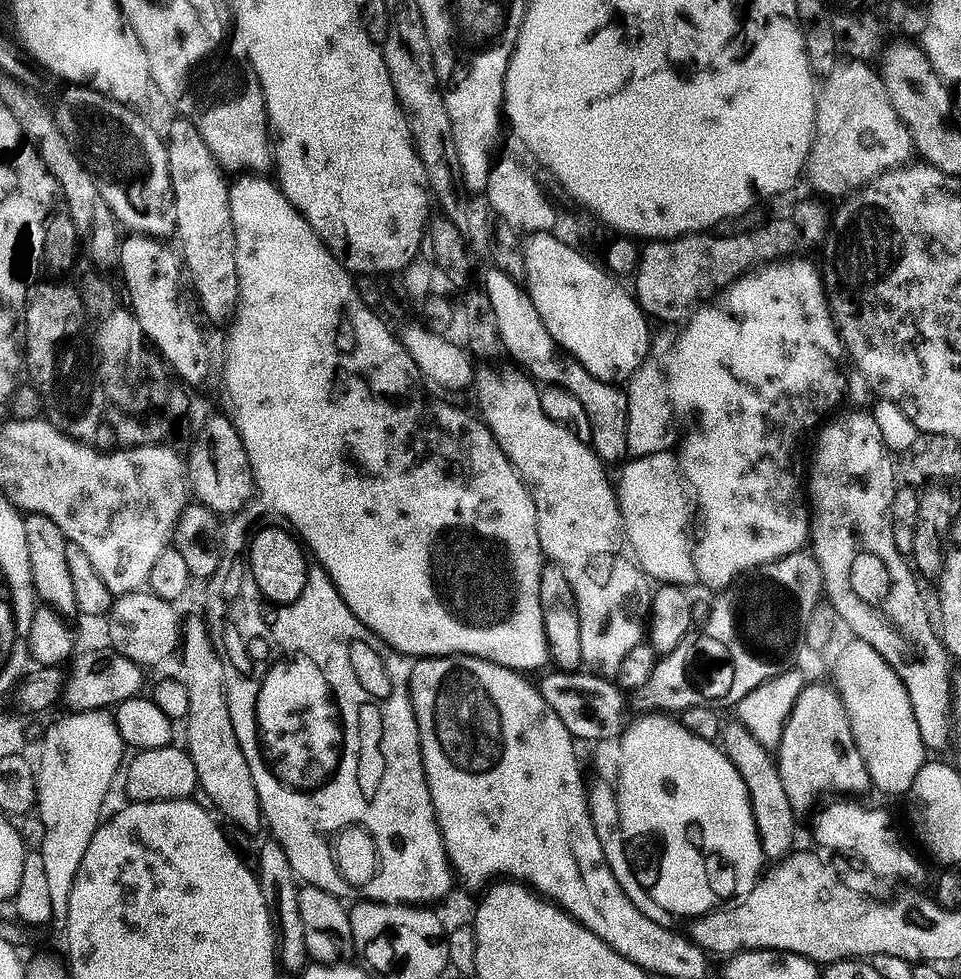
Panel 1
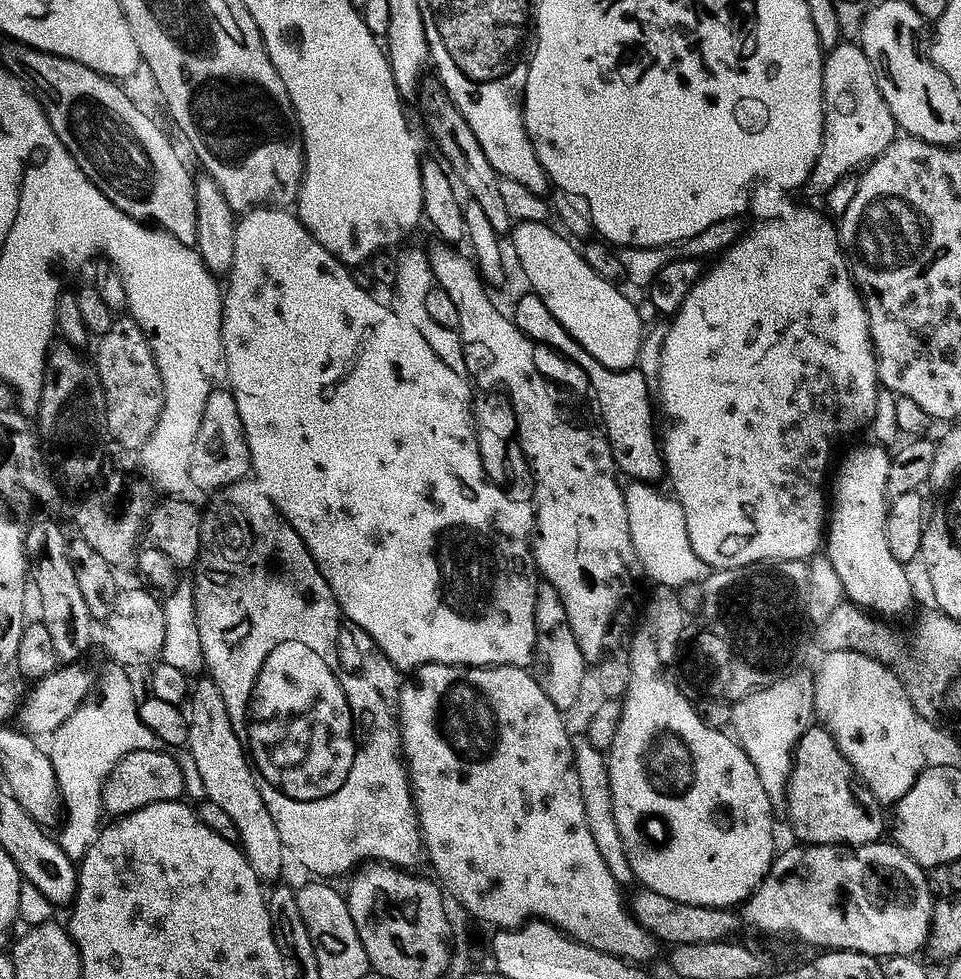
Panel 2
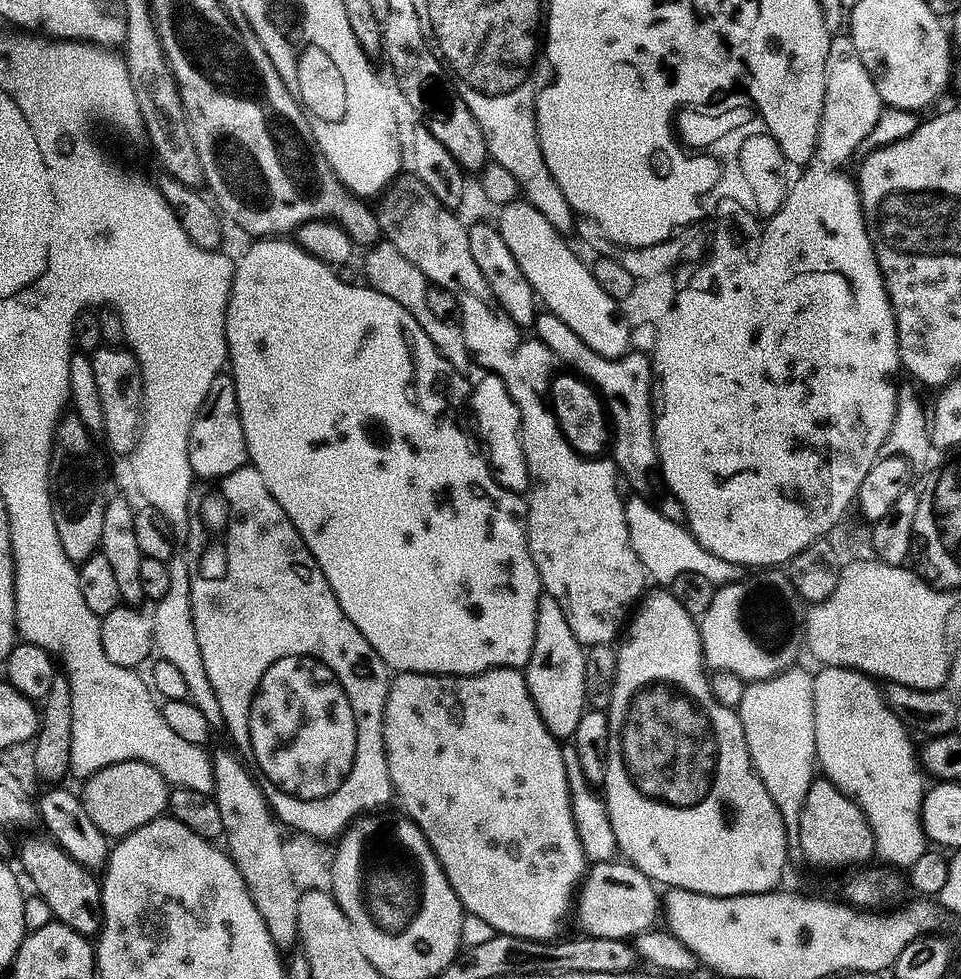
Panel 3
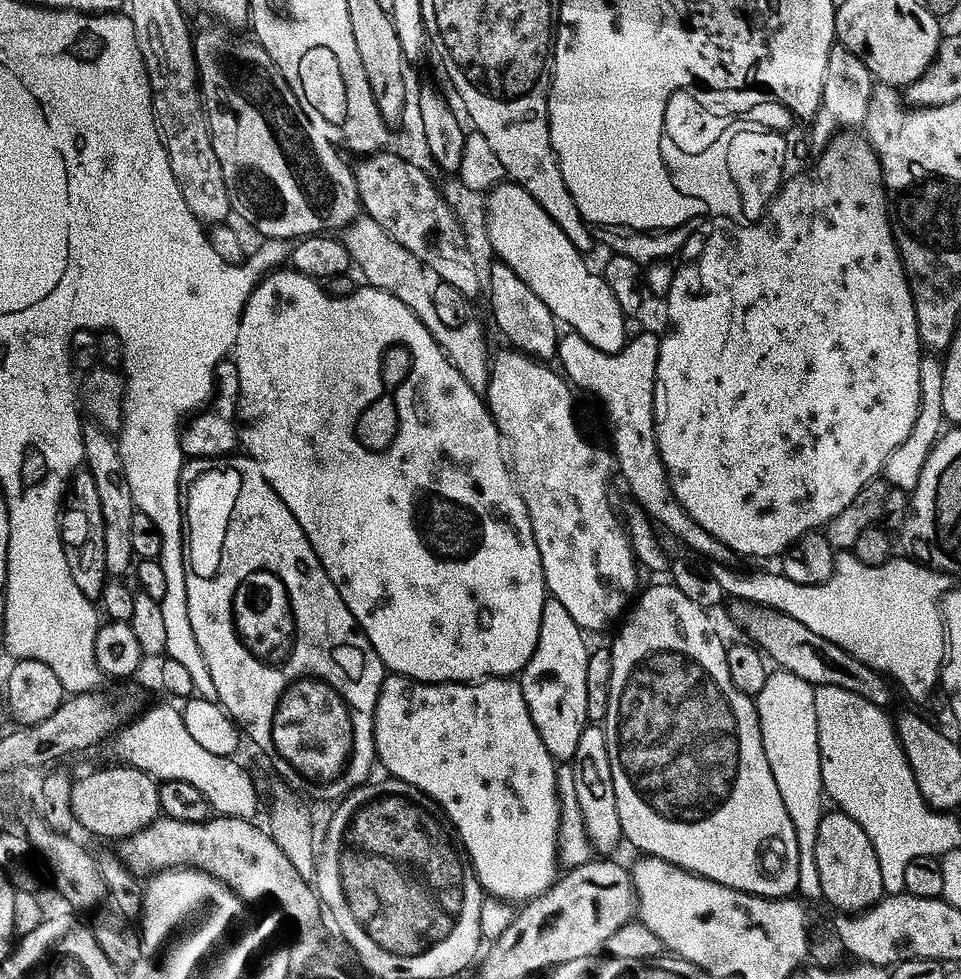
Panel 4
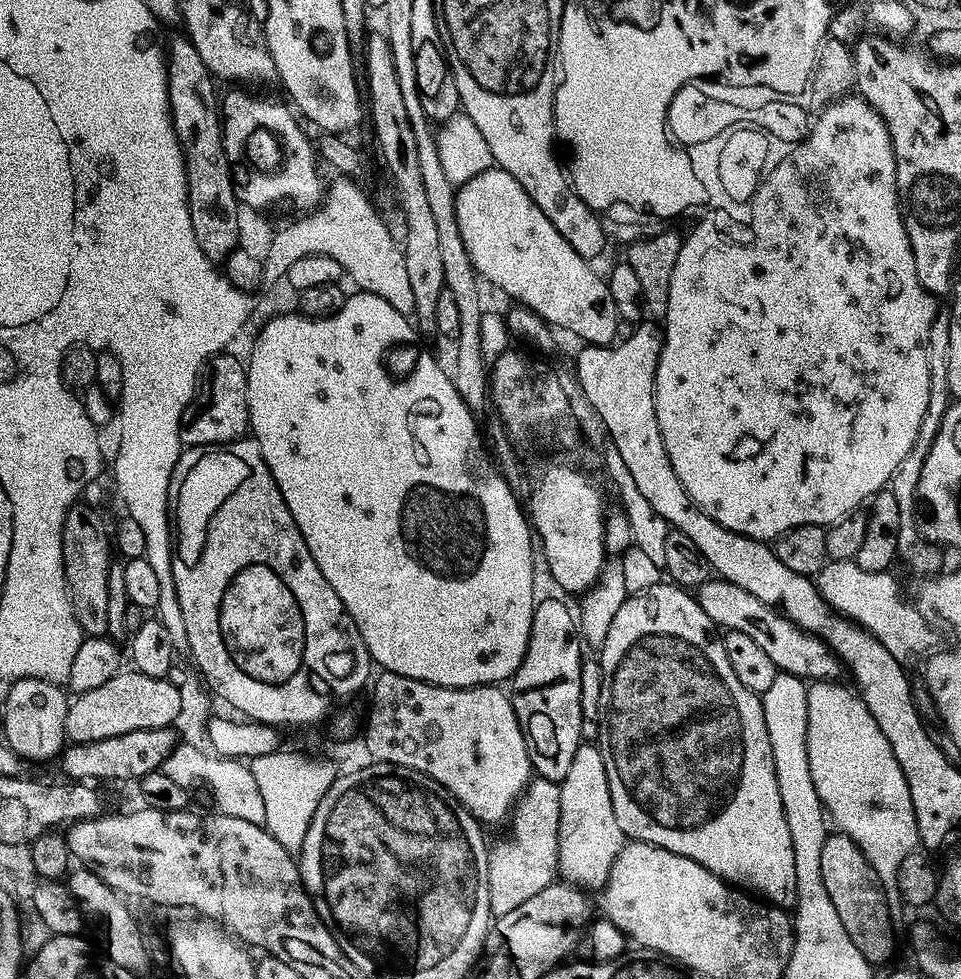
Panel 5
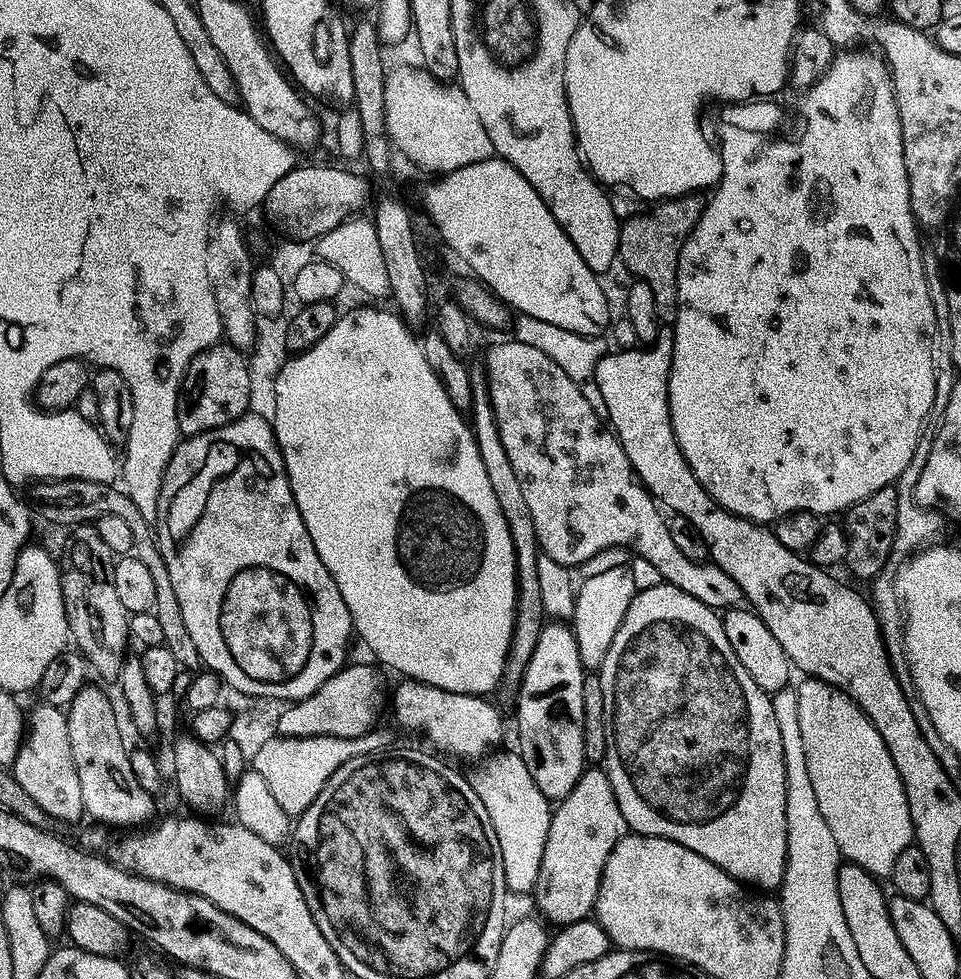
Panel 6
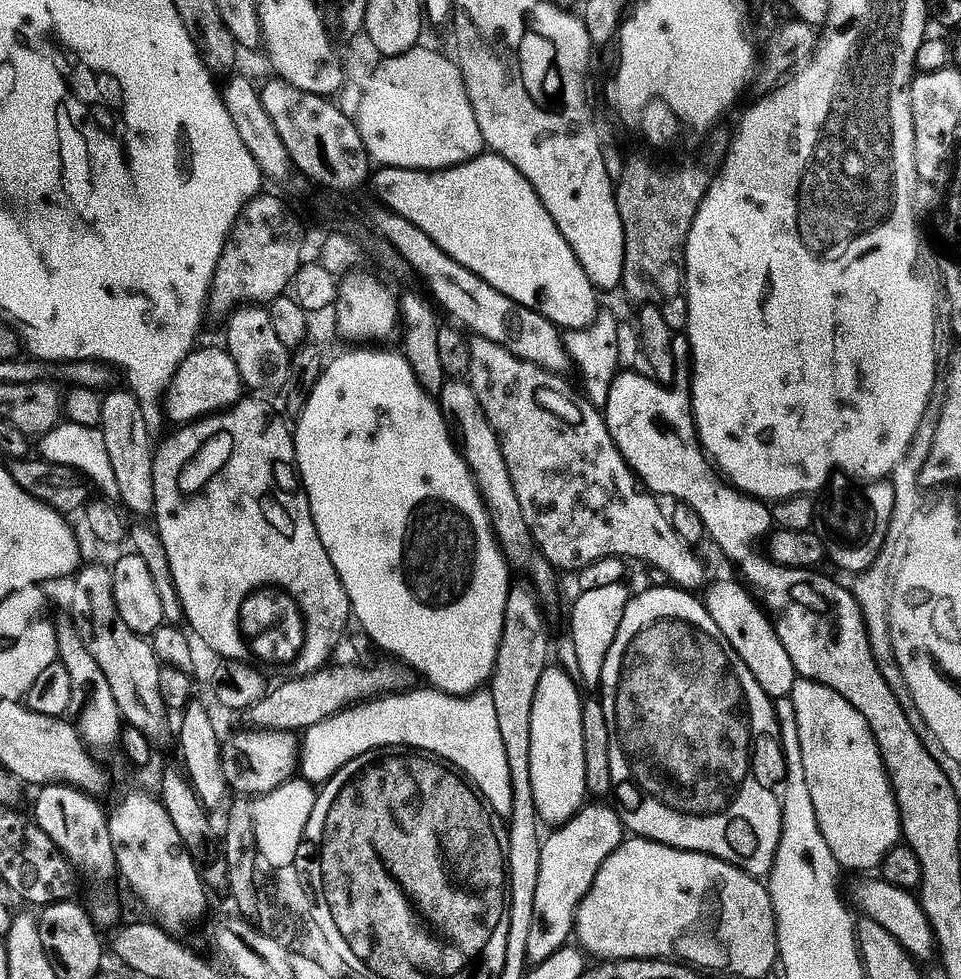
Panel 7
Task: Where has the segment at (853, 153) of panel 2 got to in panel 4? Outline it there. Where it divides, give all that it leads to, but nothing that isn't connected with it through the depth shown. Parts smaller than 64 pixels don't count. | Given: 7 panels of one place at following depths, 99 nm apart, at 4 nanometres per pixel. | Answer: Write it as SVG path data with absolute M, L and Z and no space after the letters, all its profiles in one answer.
M833 43L829 61L825 70L825 89L822 90L822 100L815 120L810 125L810 148L813 153L822 154L829 144L837 139L847 128L867 125L868 111L874 79L871 70L863 64L857 55L852 54L846 46Z

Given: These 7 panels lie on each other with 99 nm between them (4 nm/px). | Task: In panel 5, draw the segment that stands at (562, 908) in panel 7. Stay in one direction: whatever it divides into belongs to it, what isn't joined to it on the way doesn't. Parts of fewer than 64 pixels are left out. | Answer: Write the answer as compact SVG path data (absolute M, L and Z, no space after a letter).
M581 743L578 754L574 754L570 774L559 785L558 791L562 802L559 875L573 886L583 886L588 890L593 890L592 888L607 889L608 879L614 870L614 862L618 862L626 839L622 832L622 826L618 826L618 814L614 810L614 798L610 794L610 782L606 774L604 755L600 753L600 749L595 743Z

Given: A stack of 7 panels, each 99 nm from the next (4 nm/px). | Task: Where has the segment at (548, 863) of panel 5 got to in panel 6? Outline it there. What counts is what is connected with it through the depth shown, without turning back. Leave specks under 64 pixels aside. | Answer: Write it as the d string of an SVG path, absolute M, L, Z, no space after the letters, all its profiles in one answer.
M519 755L508 756L496 764L497 776L484 776L478 780L478 791L498 834L498 842L504 859L509 893L535 893L540 878L540 867L552 825L553 801L538 790L532 771Z

